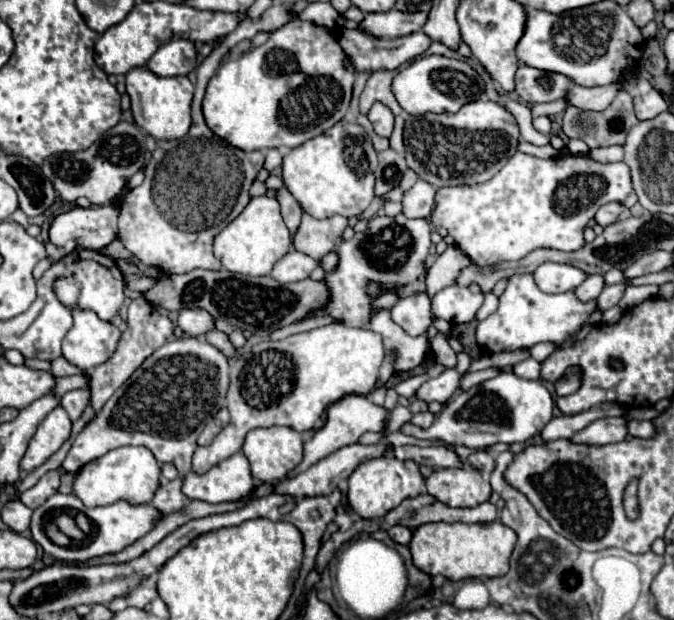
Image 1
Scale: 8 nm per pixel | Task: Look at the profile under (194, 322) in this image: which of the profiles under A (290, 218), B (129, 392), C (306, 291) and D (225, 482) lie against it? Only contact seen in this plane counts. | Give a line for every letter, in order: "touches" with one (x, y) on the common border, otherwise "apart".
A: apart
B: touches (194, 336)
C: touches (203, 309)
D: apart

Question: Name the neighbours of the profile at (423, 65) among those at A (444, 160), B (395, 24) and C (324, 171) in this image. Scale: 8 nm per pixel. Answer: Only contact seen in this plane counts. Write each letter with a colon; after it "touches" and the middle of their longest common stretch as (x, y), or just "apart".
A: touches (444, 112)
B: apart
C: apart

